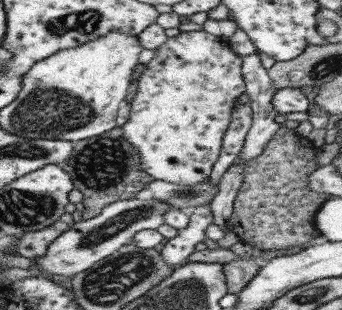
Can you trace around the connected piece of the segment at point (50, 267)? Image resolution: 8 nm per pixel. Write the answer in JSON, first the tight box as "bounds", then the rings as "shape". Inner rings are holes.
{"bounds":[31,196,175,278],"shape":[[[138,196],[127,200],[118,200],[108,204],[103,210],[89,220],[82,220],[70,226],[47,247],[43,256],[34,259],[36,270],[31,270],[35,277],[42,276],[40,270],[47,274],[58,274],[72,278],[100,262],[113,251],[132,242],[132,236],[145,229],[158,229],[163,224],[163,214],[175,209],[164,200],[153,200],[152,197]]]}

